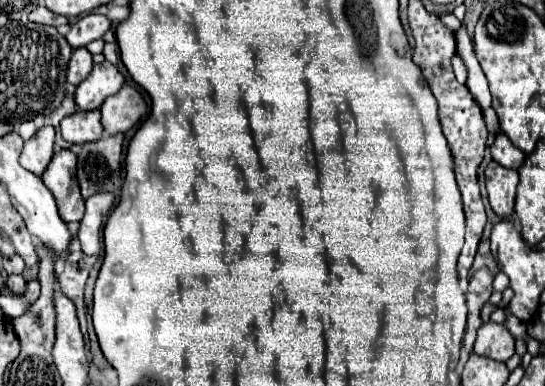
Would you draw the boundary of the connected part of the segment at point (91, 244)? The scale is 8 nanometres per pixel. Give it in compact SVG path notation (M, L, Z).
M98 193L86 199L86 213L80 221L80 233L78 239L82 243L82 251L86 255L98 255L100 253L100 237L106 219L110 217L110 211L114 207L114 195L112 193Z

